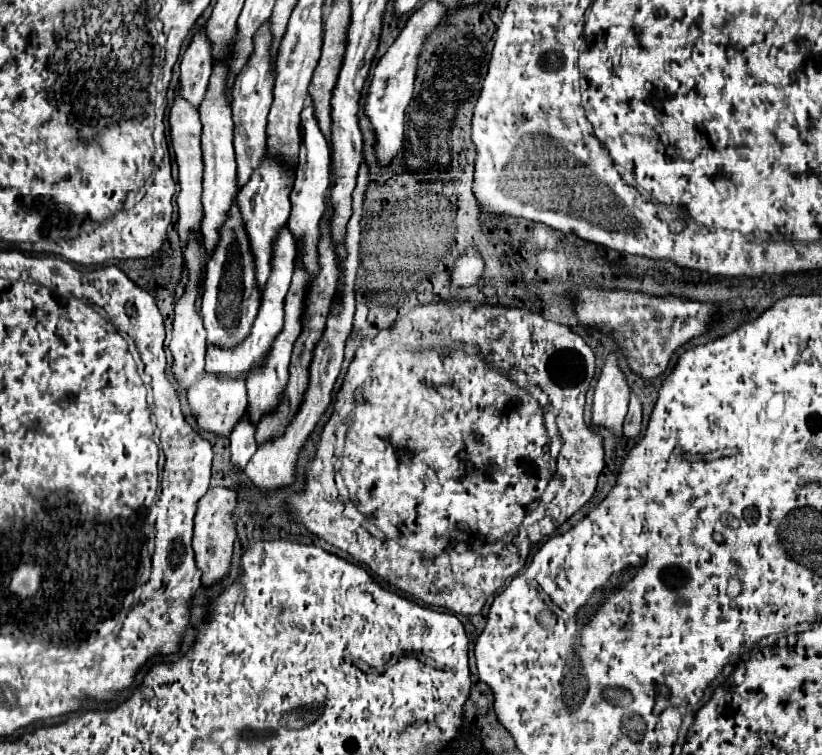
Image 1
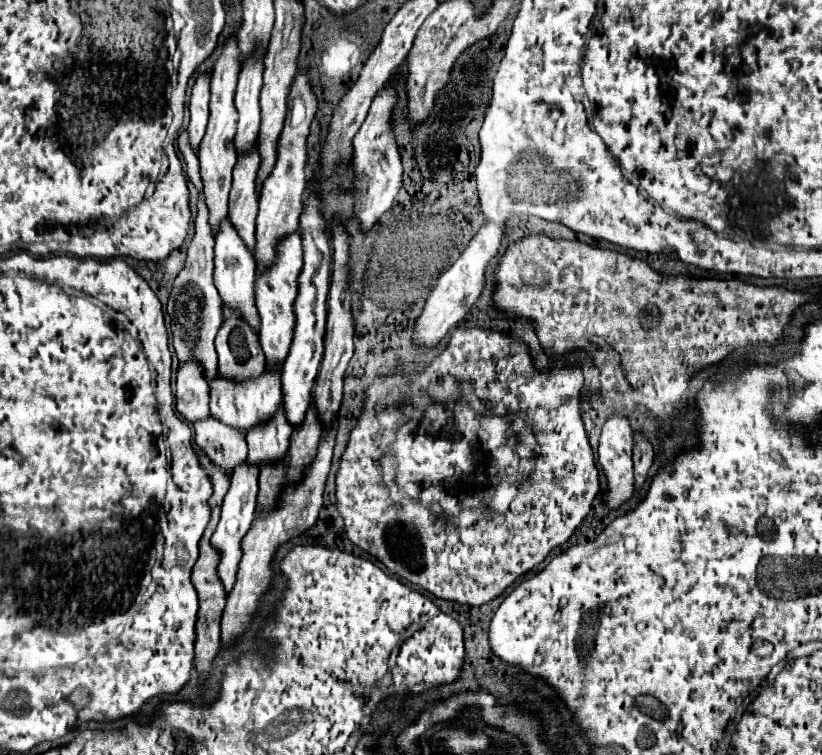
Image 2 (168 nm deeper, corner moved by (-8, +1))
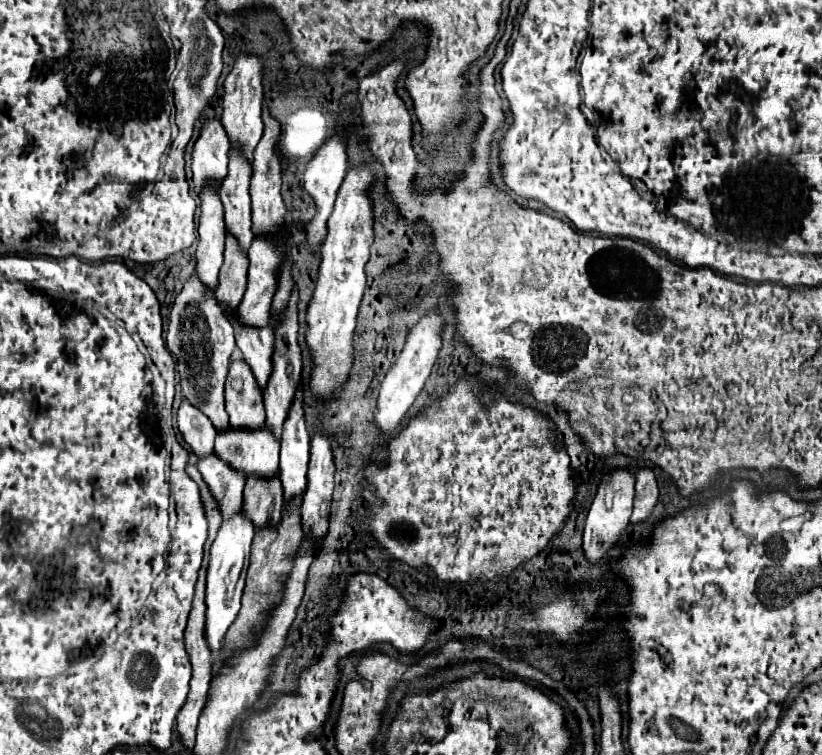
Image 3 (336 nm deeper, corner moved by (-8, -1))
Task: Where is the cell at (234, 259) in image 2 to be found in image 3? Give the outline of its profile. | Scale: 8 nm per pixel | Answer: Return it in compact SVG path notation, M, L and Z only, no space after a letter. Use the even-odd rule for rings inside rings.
M232 316L230 322L236 330L236 346L240 348L244 362L248 362L260 390L264 390L268 374L272 374L272 328L248 328L234 320L236 318Z

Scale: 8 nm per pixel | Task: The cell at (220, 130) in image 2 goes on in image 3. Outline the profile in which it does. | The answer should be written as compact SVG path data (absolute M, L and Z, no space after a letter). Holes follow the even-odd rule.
M206 190L200 196L200 226L198 226L198 248L196 248L196 276L200 282L214 290L218 282L218 270L222 266L224 254L224 208L220 202L220 194Z

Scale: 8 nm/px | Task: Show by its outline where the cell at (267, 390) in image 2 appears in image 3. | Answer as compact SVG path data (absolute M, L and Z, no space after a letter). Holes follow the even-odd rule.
M266 426L260 430L226 430L216 436L216 456L240 470L244 478L270 478L278 472L280 444Z

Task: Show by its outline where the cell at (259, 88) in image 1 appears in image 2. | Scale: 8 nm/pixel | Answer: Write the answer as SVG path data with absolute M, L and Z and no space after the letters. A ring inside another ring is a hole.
M258 142L252 144L252 152L248 156L238 156L234 168L234 182L230 190L230 212L228 218L238 230L240 238L254 250L254 228L258 214L258 184L256 172L260 170L260 152Z

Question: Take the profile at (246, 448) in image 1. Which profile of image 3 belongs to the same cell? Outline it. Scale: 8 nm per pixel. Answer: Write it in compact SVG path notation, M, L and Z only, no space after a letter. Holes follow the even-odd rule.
M240 512L232 520L220 526L218 536L212 544L210 564L208 564L208 582L206 582L206 644L210 652L220 652L228 626L234 622L240 610L240 598L244 590L252 538L254 538L254 528L248 520L242 518L242 512Z

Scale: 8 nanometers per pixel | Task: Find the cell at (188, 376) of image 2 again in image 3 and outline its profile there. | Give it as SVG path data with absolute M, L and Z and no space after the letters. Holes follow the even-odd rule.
M186 400L178 410L178 430L198 458L206 458L208 454L214 452L216 430L212 422L198 408L190 406Z

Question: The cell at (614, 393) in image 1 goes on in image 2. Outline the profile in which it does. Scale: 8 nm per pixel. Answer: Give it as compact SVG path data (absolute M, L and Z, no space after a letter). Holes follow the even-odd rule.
M612 414L600 434L598 464L608 478L608 494L604 502L614 510L632 496L634 472L632 472L632 428L628 414Z

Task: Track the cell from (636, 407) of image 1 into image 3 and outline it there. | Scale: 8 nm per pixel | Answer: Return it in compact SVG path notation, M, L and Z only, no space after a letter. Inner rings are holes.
M642 468L636 472L636 496L634 496L632 524L648 522L652 518L656 504L658 504L656 476L650 468Z

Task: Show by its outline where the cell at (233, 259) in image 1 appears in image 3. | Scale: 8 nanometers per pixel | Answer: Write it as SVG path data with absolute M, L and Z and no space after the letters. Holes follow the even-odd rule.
M232 360L226 380L226 412L232 428L262 428L262 392L244 360Z

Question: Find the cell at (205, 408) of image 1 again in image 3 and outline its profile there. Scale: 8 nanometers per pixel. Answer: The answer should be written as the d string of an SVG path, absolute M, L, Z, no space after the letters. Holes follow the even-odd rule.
M214 454L210 458L200 460L198 470L218 504L222 520L234 518L242 508L244 476L238 470L224 464L222 460L218 460Z

